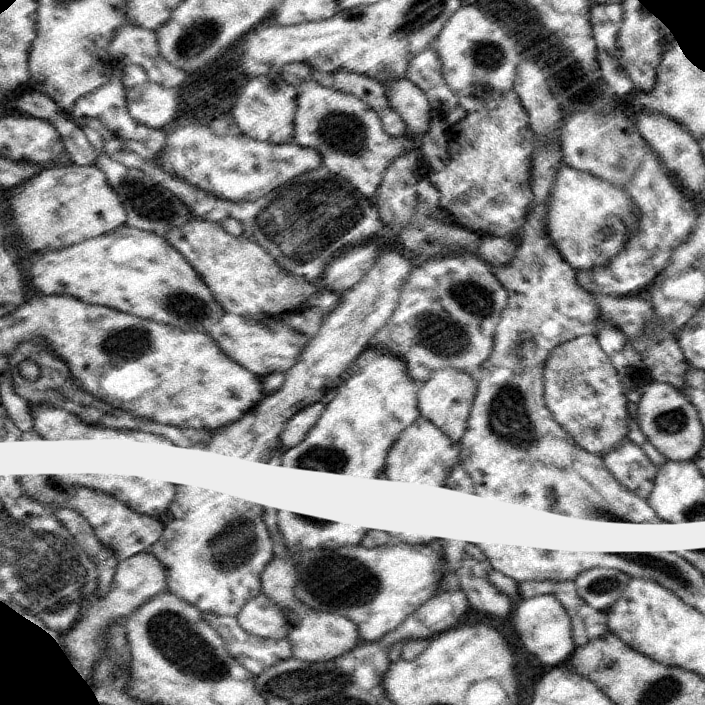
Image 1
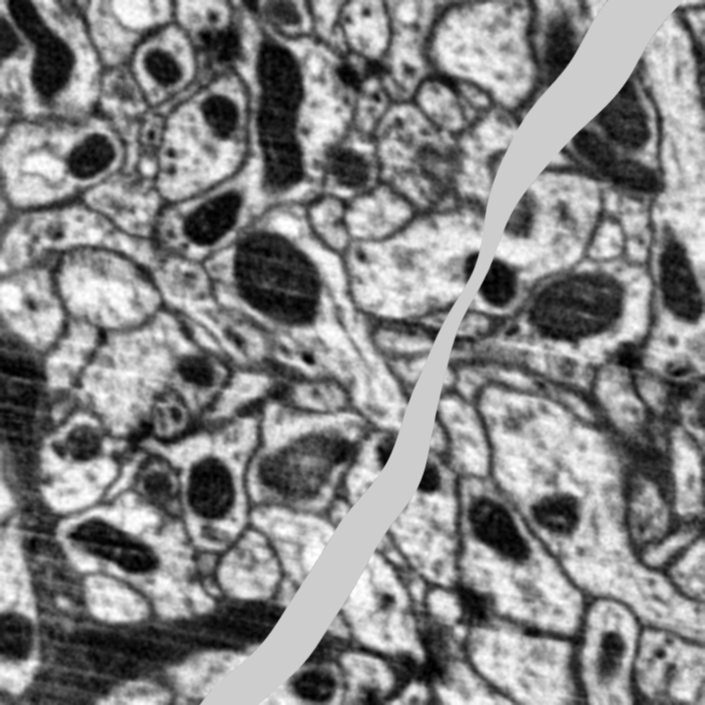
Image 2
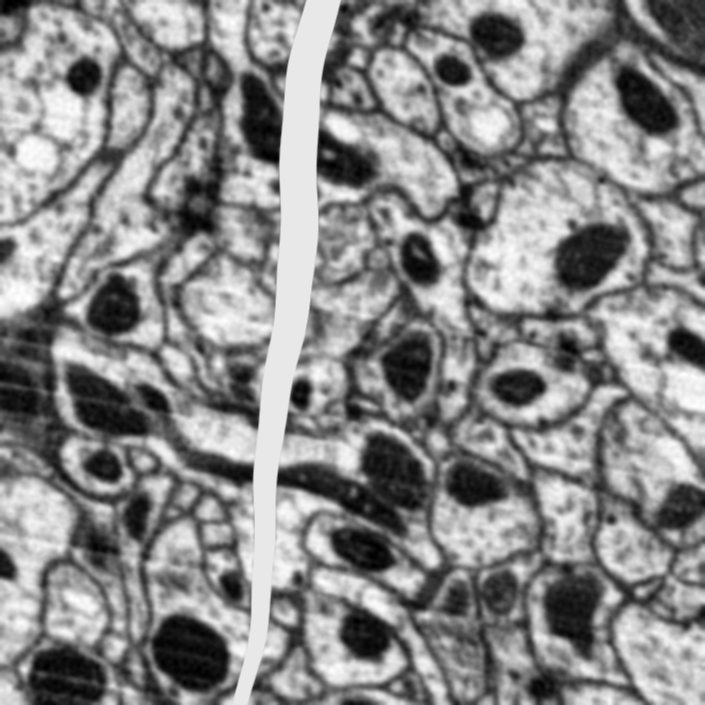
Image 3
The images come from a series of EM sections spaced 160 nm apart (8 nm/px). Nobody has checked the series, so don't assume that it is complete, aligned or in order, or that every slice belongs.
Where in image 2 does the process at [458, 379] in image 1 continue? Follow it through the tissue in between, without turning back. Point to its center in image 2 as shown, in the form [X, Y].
[326, 215]

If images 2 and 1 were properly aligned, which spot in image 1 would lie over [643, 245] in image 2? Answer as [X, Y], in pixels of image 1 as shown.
[219, 641]

